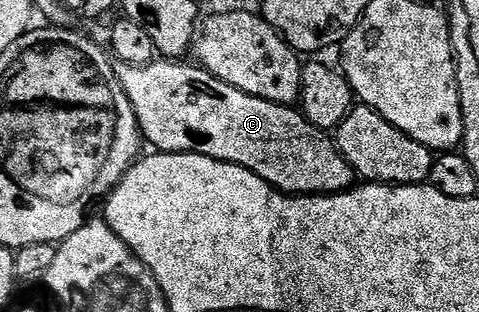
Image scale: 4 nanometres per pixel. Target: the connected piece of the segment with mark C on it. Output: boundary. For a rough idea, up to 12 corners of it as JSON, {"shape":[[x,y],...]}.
{"shape":[[114,61],[142,139],[288,194],[355,172],[302,111],[194,63]]}

